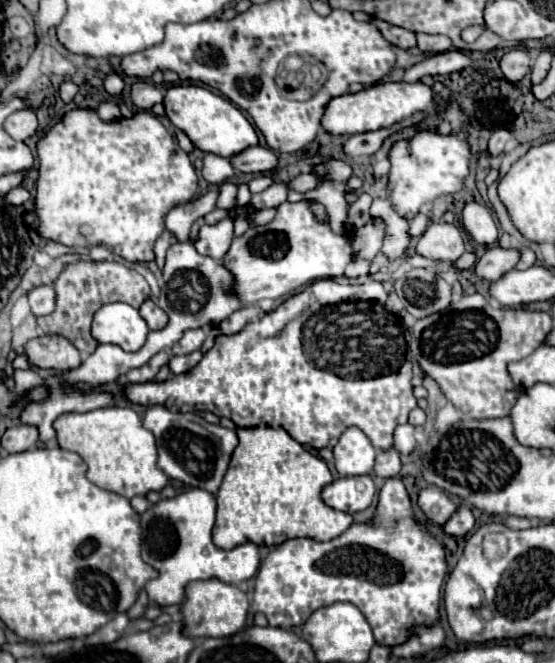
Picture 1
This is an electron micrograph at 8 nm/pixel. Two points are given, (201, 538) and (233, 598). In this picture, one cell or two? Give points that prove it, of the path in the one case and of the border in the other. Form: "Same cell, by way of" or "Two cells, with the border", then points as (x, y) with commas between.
Two cells, with the border (181, 605), (186, 601), (186, 586), (190, 582), (217, 578), (218, 580), (225, 582), (226, 584), (240, 585)

